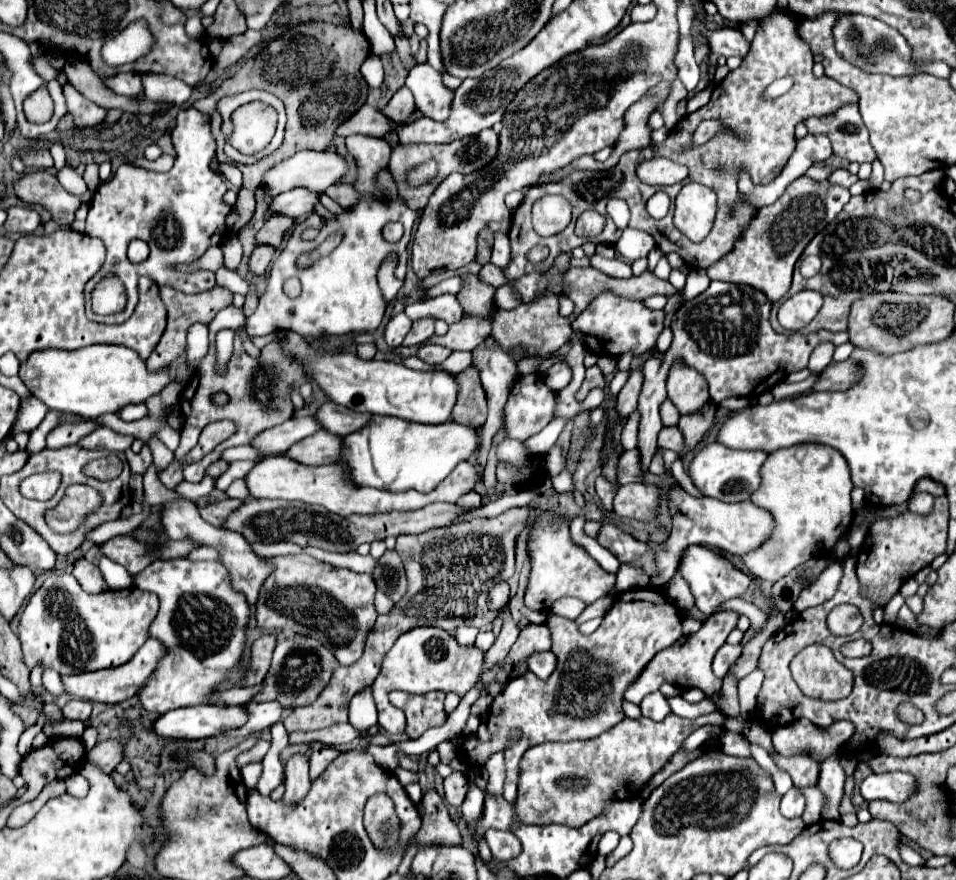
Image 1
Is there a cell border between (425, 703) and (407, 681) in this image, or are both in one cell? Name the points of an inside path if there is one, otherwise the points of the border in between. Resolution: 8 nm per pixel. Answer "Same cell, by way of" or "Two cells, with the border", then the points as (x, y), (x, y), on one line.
Two cells, with the border (406, 723), (404, 712), (395, 708), (388, 699), (391, 692), (403, 691), (413, 694), (426, 694), (432, 691), (441, 691), (446, 693)

